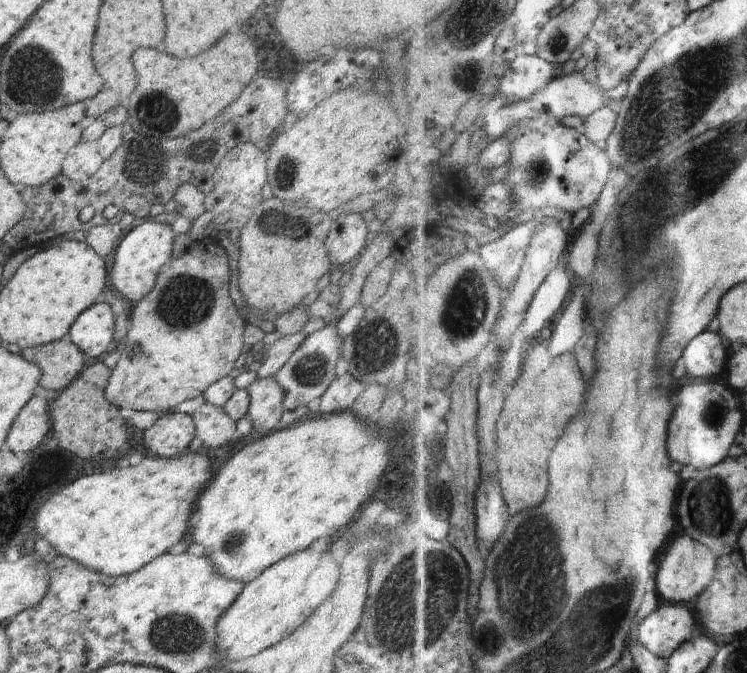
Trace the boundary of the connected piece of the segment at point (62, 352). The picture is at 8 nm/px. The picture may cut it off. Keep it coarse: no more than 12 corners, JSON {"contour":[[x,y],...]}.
{"contour":[[67,338],[22,349],[39,385],[65,389],[87,356]]}

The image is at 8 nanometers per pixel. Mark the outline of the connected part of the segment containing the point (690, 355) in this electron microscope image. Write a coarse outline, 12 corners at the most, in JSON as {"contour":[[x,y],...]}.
{"contour":[[708,330],[690,342],[684,362],[692,376],[724,372],[728,352]]}

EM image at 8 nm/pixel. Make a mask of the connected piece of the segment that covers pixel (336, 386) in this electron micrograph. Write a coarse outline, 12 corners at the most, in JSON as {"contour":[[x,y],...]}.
{"contour":[[337,375],[321,396],[318,414],[351,411],[364,383]]}

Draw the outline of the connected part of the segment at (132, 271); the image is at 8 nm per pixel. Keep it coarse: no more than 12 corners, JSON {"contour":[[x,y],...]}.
{"contour":[[150,217],[116,248],[114,291],[140,302],[172,259],[171,223]]}

